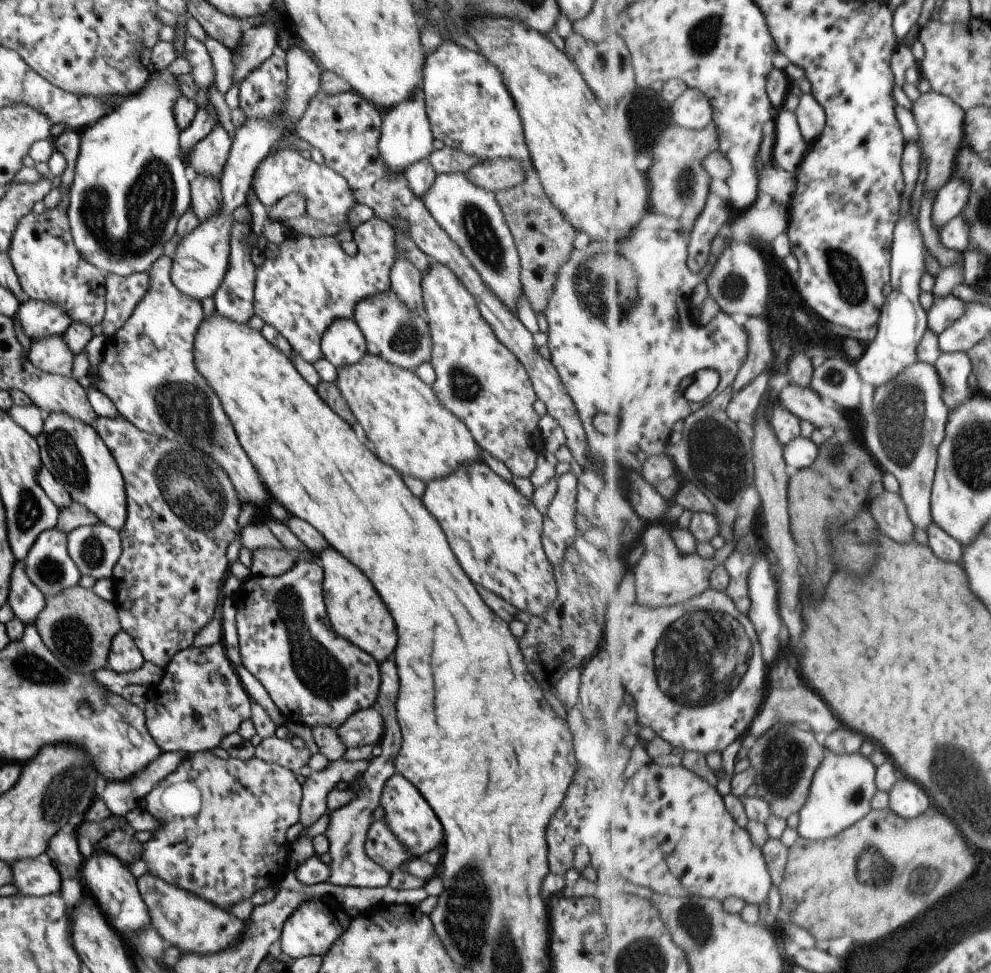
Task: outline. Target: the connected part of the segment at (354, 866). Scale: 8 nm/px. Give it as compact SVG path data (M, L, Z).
M385 659L378 665L380 683L375 707L383 719L383 732L379 740L379 756L370 758L370 765L360 778L360 789L353 799L335 810L328 811L327 826L323 834L328 842L330 875L326 880L337 886L363 888L383 888L388 885L390 872L375 864L364 853L364 842L369 825L373 822L373 810L380 806L380 796L387 779L396 772L394 760L401 744L400 728L396 719L395 698L397 698L397 672L393 660Z

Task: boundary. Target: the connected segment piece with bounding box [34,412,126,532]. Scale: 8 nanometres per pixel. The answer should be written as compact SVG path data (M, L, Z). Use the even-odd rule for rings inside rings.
M44 414L41 432L34 438L41 464L69 493L70 499L95 514L99 523L119 532L126 517L124 484L118 466L93 425L68 414Z

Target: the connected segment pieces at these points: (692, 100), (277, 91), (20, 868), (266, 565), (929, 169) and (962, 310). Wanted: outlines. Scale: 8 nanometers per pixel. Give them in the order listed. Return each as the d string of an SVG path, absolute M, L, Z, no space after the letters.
M688 89L675 102L672 102L675 123L688 129L705 128L715 118L710 98L699 89Z
M271 55L238 82L238 109L246 116L246 120L269 119L277 115L284 107L286 86L287 75L284 59Z
M45 853L35 858L22 858L10 864L13 884L17 893L28 897L39 897L60 891L61 875L57 865Z
M261 547L251 552L251 562L248 566L251 575L276 577L287 572L294 563L294 558L281 548Z
M931 90L928 93L920 95L918 100L914 103L912 113L915 118L915 121L917 122L920 142L922 143L922 158L924 159L924 162L926 163L926 178L924 180L924 190L927 190L927 192L933 192L933 194L935 194L935 198L934 198L935 200L936 194L953 178L953 176L955 176L955 170L957 168L957 162L958 162L958 154L962 150L962 148L966 147L964 139L966 138L965 124L966 124L967 113L962 106L959 106L959 103L956 103L954 101L954 99L949 98L948 96L936 93L933 90Z
M951 294L935 297L933 306L928 310L928 328L933 329L938 335L945 332L966 313L968 304Z

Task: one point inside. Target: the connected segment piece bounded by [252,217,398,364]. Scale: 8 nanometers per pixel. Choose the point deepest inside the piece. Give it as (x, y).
(310, 281)

